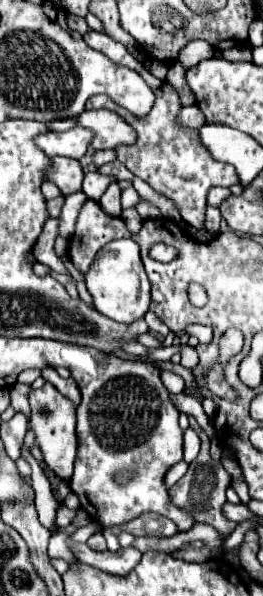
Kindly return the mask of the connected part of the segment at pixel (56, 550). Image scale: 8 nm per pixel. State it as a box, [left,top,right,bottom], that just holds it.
[49,525,77,563]

